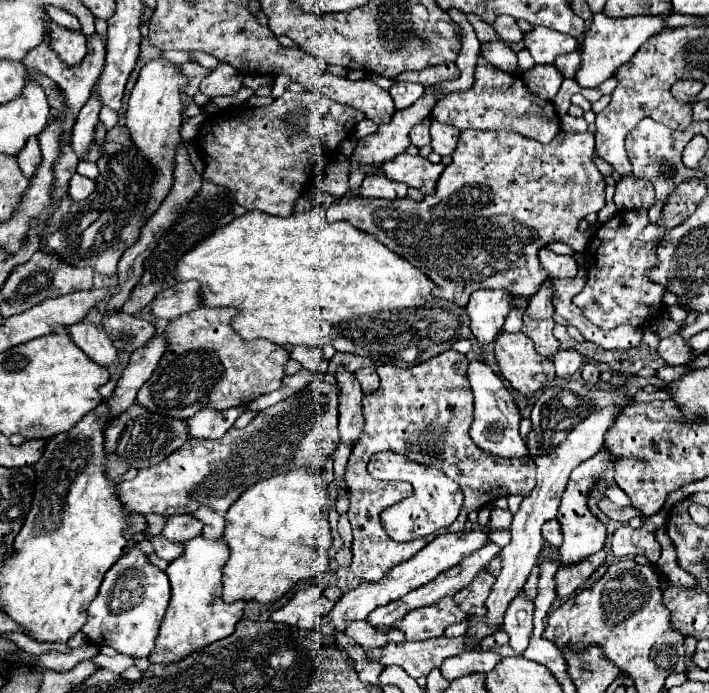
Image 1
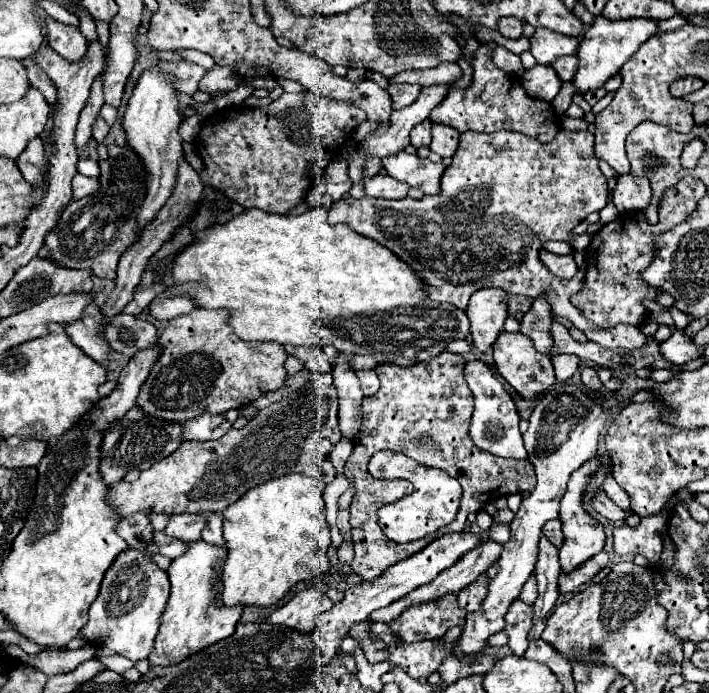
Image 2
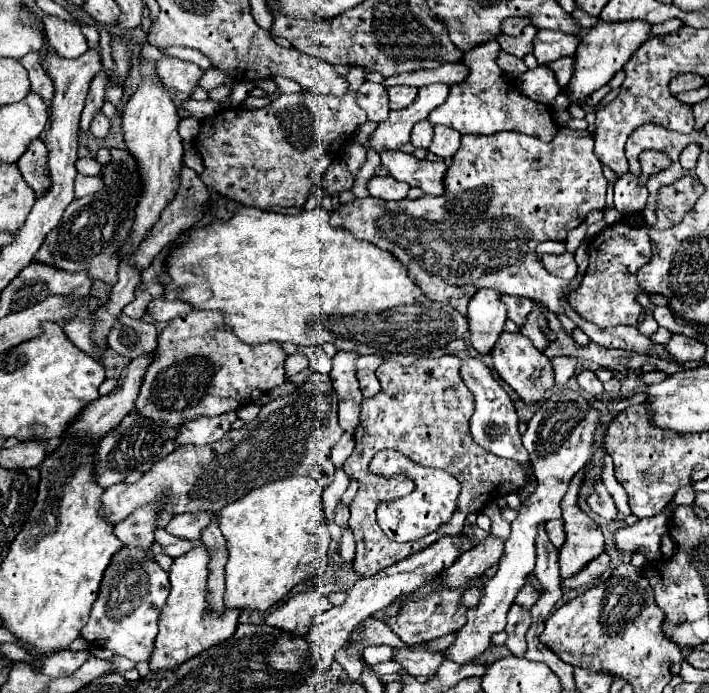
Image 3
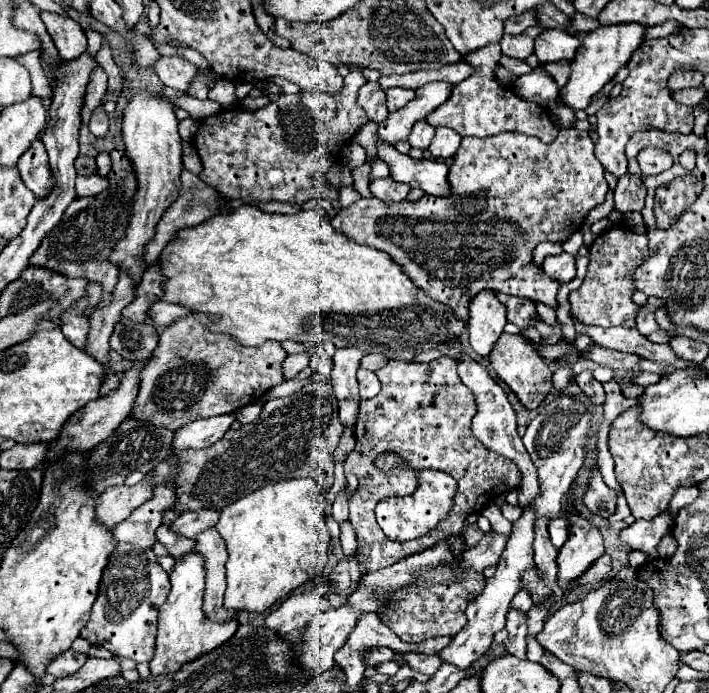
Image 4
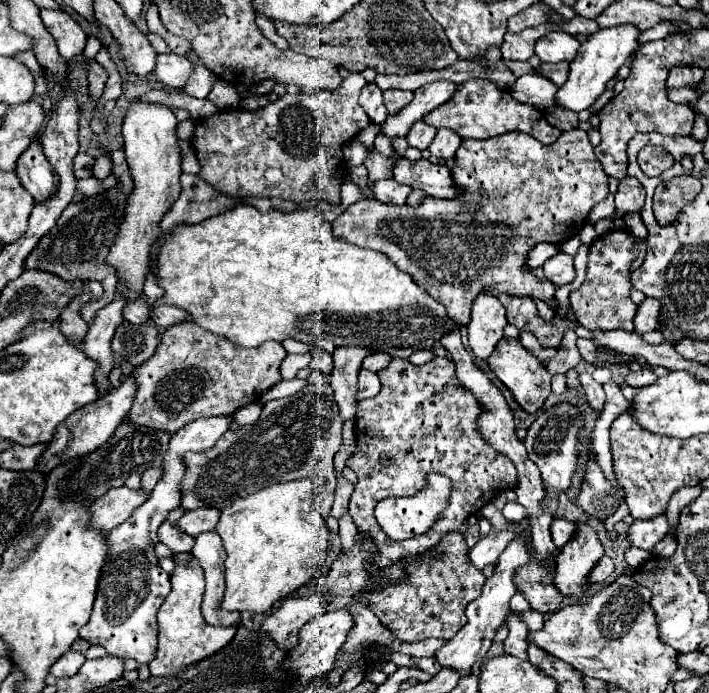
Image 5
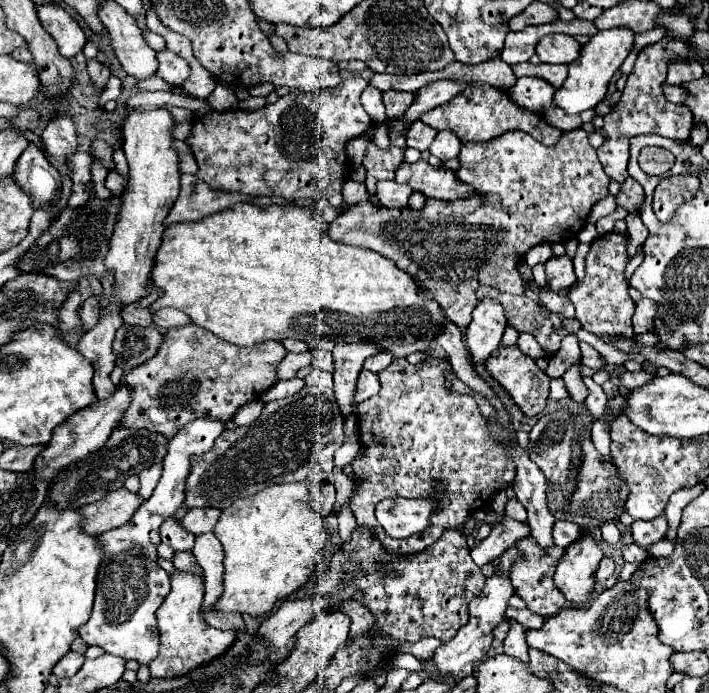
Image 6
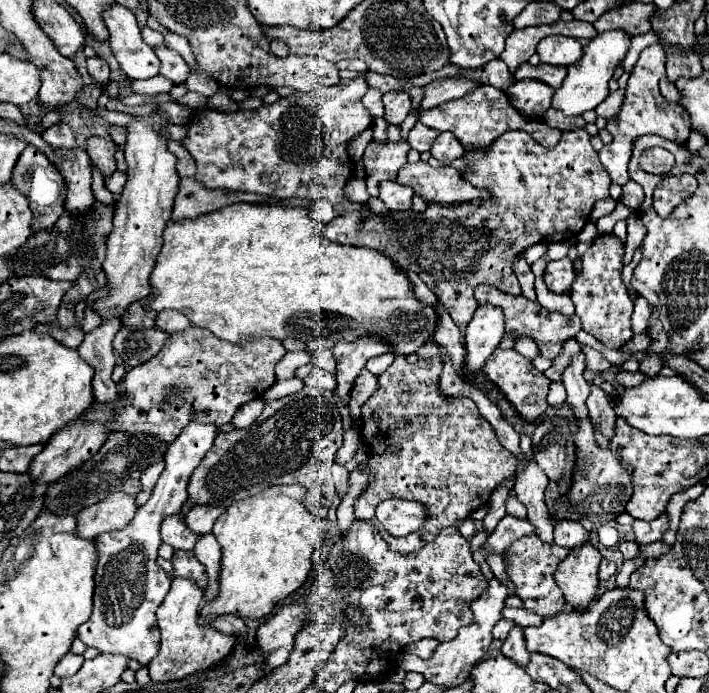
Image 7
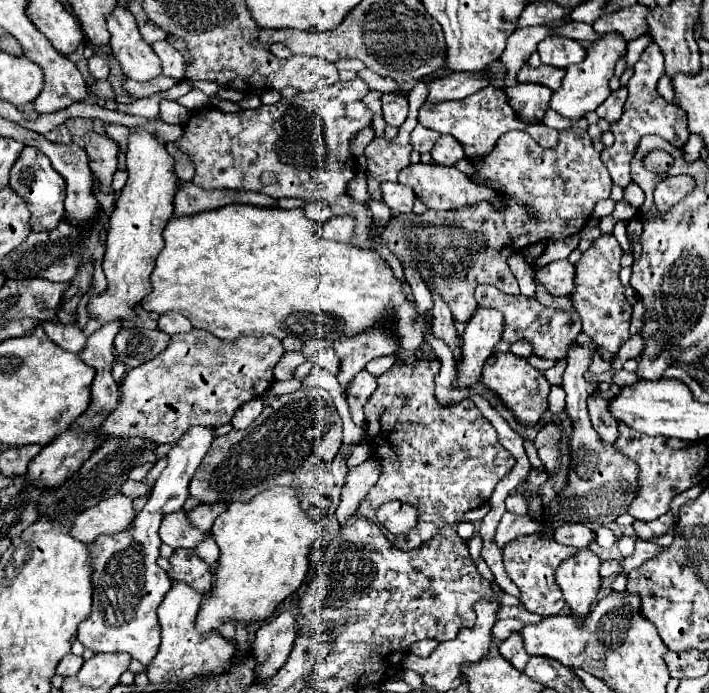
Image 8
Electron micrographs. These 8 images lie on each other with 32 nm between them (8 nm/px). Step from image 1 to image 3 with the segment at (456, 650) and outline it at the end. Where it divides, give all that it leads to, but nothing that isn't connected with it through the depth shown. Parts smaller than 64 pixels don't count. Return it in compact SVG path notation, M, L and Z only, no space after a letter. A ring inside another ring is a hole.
M424 644L410 646L406 650L396 650L394 648L394 660L406 668L411 676L434 676L438 666L442 664L440 652L430 652Z

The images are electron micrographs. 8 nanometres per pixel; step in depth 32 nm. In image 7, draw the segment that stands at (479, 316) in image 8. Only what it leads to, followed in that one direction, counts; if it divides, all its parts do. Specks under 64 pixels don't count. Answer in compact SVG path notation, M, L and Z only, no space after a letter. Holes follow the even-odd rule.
M478 306L464 332L464 374L474 376L482 370L486 358L496 350L504 336L504 314L498 306Z

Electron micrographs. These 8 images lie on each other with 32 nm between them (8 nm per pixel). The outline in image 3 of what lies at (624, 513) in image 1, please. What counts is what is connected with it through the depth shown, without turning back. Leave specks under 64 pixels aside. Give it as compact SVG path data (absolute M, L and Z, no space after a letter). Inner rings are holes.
M596 480L594 490L590 492L590 496L588 496L586 500L588 500L588 506L590 506L596 514L600 514L602 518L612 520L612 518L616 516L616 506L614 506L614 502L610 500L608 490L606 490L606 486L604 486L600 480Z

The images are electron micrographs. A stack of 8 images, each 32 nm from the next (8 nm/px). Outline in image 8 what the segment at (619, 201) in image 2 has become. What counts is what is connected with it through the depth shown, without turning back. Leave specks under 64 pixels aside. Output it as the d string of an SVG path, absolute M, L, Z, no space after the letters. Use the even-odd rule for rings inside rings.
M628 184L628 188L624 190L624 200L628 200L634 208L640 208L644 204L644 192L638 184Z

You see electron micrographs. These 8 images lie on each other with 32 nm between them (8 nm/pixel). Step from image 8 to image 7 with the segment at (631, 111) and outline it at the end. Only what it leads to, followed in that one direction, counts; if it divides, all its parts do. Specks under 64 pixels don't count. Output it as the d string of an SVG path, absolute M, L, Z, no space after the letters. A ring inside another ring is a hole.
M660 44L648 46L640 54L640 58L630 74L630 80L626 86L626 98L624 98L620 114L616 118L608 120L608 132L614 136L614 142L610 146L604 146L598 154L600 154L600 162L608 170L614 184L624 186L630 180L628 178L628 162L632 156L632 144L638 136L658 134L676 144L686 144L686 140L688 140L688 134L690 134L688 112L684 112L684 108L680 108L680 104L668 104L658 90L658 82L666 76L664 64L666 64L664 48L660 48Z

